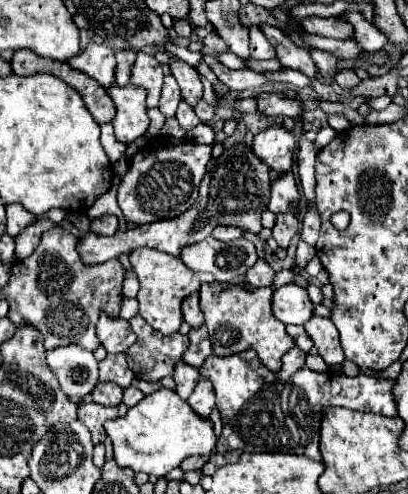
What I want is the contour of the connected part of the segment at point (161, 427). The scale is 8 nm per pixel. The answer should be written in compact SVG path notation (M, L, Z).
M166 388L144 396L134 408L128 410L126 416L106 422L104 430L114 444L114 460L120 468L130 468L158 478L172 468L178 468L188 456L198 454L208 458L216 446L212 422L198 418L186 400Z

